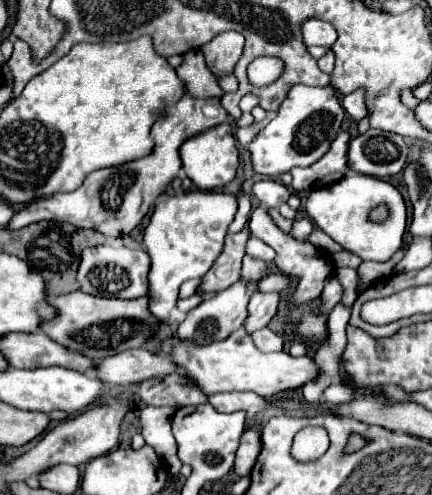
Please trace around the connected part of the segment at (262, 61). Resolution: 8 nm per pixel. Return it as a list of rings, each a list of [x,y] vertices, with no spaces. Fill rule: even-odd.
[[[256,57],[248,65],[248,79],[256,87],[266,87],[280,79],[284,73],[284,61],[280,57]]]

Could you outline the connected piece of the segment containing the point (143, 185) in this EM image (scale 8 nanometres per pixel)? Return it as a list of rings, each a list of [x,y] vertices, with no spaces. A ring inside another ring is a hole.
[[[182,97],[178,103],[168,107],[166,117],[154,125],[152,135],[154,135],[156,147],[152,155],[118,165],[118,167],[92,171],[76,191],[58,193],[58,195],[42,197],[28,203],[22,211],[18,211],[12,217],[12,221],[6,227],[22,229],[38,221],[68,221],[70,225],[76,225],[80,229],[94,229],[112,239],[126,237],[142,223],[142,219],[156,205],[158,197],[178,177],[178,171],[182,167],[178,151],[182,143],[194,135],[200,135],[202,131],[218,127],[226,119],[228,119],[228,113],[218,101]]]

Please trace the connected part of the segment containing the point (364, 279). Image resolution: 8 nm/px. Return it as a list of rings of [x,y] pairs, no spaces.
[[[404,249],[398,250],[387,262],[365,261],[358,267],[358,287],[367,288],[383,278],[388,278],[394,266],[403,258]]]

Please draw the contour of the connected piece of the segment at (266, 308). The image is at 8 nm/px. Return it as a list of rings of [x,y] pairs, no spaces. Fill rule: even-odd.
[[[278,291],[260,293],[260,295],[254,295],[250,299],[250,305],[248,305],[250,315],[248,315],[246,323],[244,323],[248,333],[254,333],[256,329],[262,329],[262,327],[268,325],[268,321],[276,315],[280,299],[282,299],[282,295]]]

